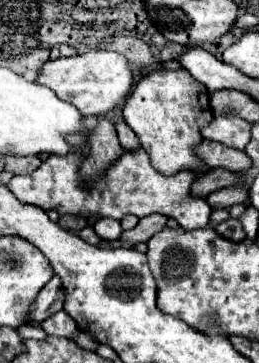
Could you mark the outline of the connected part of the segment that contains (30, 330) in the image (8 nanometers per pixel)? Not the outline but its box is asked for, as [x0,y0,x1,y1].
[18,323,48,341]

